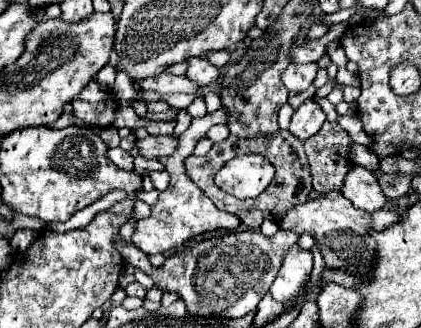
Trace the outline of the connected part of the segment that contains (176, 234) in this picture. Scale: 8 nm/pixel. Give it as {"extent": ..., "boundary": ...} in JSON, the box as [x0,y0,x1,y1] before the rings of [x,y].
{"extent":[133,108,241,256],"boundary":[[[223,108],[217,110],[215,114],[207,114],[203,118],[193,120],[191,126],[179,136],[179,144],[177,144],[175,152],[171,156],[161,158],[161,164],[171,174],[171,184],[165,192],[159,194],[159,200],[151,206],[151,216],[137,222],[137,228],[135,228],[135,234],[133,234],[133,244],[139,250],[143,250],[147,256],[165,254],[165,252],[185,244],[187,240],[199,236],[199,234],[219,230],[219,228],[235,230],[241,224],[241,220],[237,216],[233,216],[229,212],[221,212],[197,186],[193,186],[193,182],[189,180],[189,176],[185,172],[185,166],[183,166],[183,160],[189,154],[193,154],[193,148],[195,148],[197,140],[201,140],[213,124],[225,124],[225,120],[227,120],[227,116],[225,116]]]}

